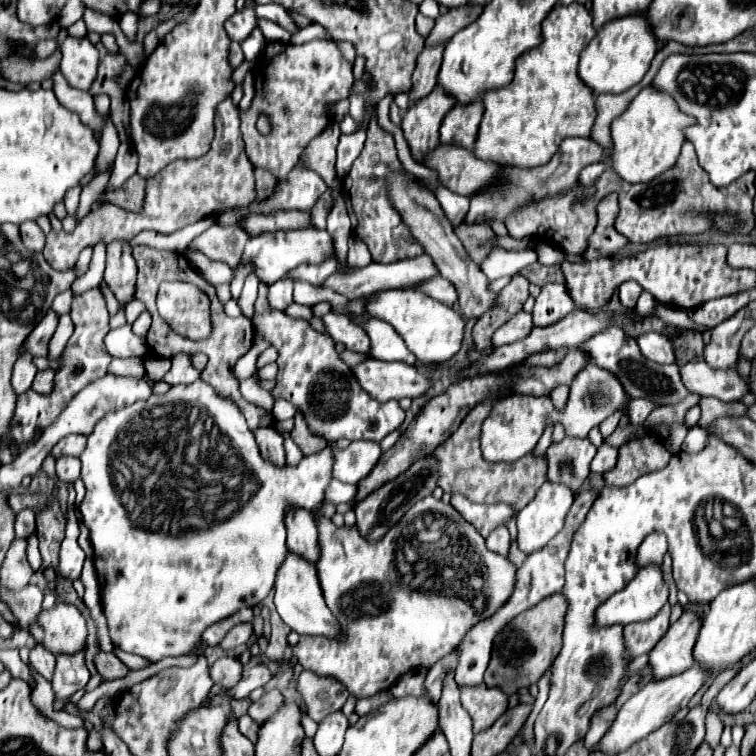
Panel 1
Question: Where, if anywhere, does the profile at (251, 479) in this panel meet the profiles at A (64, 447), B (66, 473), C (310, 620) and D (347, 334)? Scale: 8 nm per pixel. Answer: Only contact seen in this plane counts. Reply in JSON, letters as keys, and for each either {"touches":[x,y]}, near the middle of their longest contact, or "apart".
{"A":{"touches":[85,446]},"B":{"touches":[80,467]},"C":{"touches":[279,569]},"D":"apart"}

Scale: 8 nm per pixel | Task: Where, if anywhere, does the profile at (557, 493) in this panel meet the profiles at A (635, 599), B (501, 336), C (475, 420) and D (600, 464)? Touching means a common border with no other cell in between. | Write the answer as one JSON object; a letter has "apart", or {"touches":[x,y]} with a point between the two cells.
{"A":"apart","B":"apart","C":{"touches":[533,497]},"D":"apart"}

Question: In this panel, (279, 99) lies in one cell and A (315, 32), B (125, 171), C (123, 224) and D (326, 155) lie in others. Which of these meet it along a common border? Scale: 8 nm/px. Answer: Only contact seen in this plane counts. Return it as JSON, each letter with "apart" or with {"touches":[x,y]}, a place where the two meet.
{"A":{"touches":[310,40]},"B":"apart","C":{"touches":[242,141]},"D":{"touches":[312,140]}}

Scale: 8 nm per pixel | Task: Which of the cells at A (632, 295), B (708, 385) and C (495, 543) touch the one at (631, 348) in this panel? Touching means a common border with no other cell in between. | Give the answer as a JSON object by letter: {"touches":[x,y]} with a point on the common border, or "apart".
{"A":"apart","B":{"touches":[681,381]},"C":"apart"}

